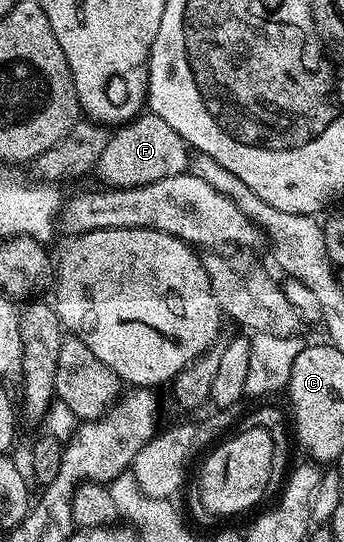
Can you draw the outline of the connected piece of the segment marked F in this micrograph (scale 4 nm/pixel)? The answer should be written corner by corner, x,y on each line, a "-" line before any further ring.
146,111
132,120
120,125
110,135
103,154
99,157
95,176
102,180
102,185
111,188
134,188
159,182
159,178
175,178
191,168
191,149
184,138
175,134
169,123
163,122
154,112

